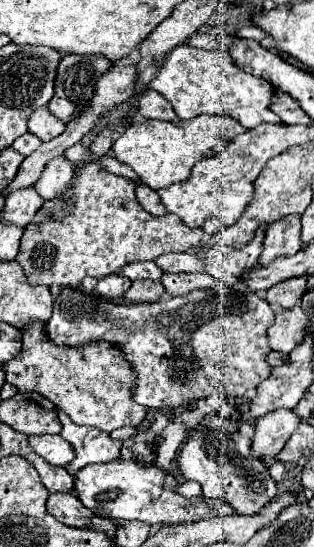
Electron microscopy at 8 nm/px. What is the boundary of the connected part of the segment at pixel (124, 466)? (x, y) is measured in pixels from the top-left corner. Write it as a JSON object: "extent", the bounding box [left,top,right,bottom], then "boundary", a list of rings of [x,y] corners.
{"extent":[73,460,233,526],"boundary":[[[113,460],[109,464],[91,464],[79,470],[75,476],[73,492],[85,508],[93,510],[101,518],[111,520],[139,520],[149,526],[153,524],[189,524],[213,516],[229,516],[233,508],[221,500],[183,498],[173,490],[163,490],[165,472],[157,466],[147,466],[137,460]]]}

